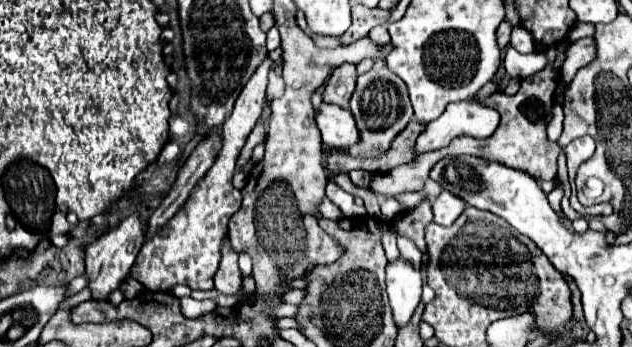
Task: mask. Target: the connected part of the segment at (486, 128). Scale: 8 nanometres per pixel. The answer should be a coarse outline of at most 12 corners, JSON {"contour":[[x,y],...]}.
{"contour":[[474,99],[450,103],[420,133],[412,161],[456,135],[490,137],[498,111]]}

